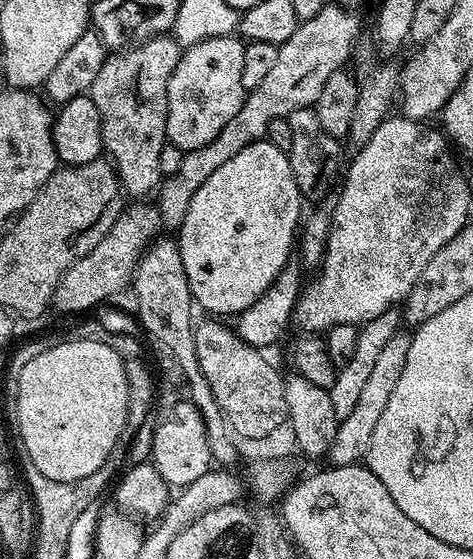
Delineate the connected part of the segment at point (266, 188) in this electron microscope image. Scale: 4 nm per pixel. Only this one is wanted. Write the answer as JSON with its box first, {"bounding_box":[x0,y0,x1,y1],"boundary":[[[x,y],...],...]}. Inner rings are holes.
{"bounding_box":[176,139,304,315],"boundary":[[[265,139],[244,147],[244,151],[232,155],[232,159],[228,159],[228,163],[223,163],[215,173],[208,175],[208,179],[204,179],[204,183],[196,191],[196,195],[192,195],[192,203],[188,203],[188,211],[184,215],[181,225],[177,226],[176,229],[180,259],[184,263],[184,275],[188,279],[190,296],[196,302],[197,308],[199,305],[200,308],[207,309],[210,312],[207,314],[210,315],[222,315],[218,313],[237,315],[248,307],[252,307],[252,303],[256,303],[260,299],[260,295],[264,295],[264,291],[268,291],[268,287],[280,275],[282,268],[291,260],[290,249],[292,253],[296,245],[296,234],[299,232],[300,222],[304,217],[302,205],[304,206],[304,198],[296,187],[296,179],[292,175],[289,156],[283,149]]]}

